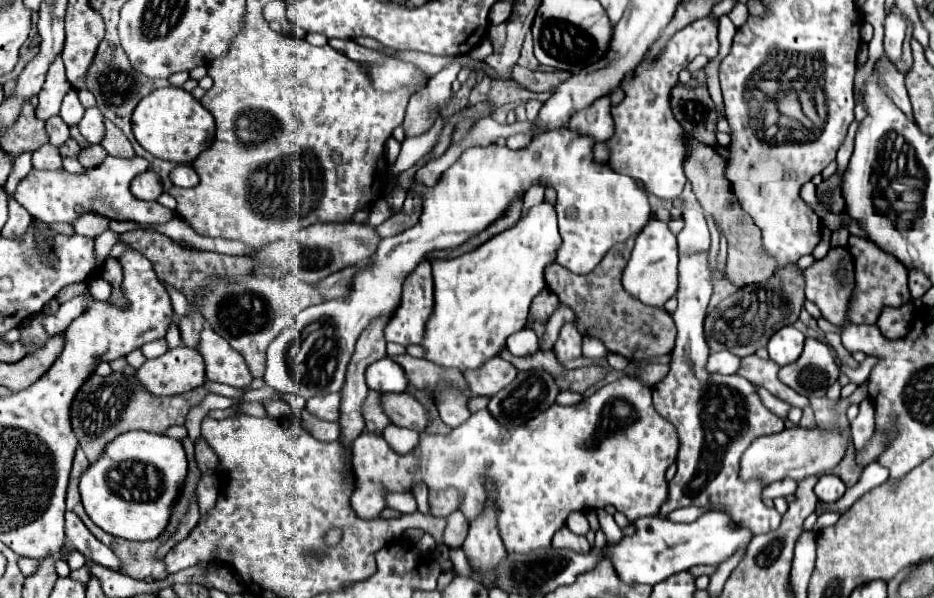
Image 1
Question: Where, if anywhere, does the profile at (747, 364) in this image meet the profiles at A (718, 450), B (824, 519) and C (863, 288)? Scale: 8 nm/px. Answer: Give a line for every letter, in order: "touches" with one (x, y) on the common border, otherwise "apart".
A: touches (745, 378)
B: apart
C: apart

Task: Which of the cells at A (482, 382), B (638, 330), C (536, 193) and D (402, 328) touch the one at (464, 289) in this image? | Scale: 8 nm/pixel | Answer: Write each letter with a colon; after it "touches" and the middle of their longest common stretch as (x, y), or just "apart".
A: touches (482, 365)
B: touches (544, 271)
C: touches (530, 208)
D: touches (432, 303)

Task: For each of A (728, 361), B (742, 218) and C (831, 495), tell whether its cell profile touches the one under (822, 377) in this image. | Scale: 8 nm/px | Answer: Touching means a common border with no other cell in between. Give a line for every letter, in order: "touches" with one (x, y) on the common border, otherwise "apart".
A: apart
B: apart
C: apart

